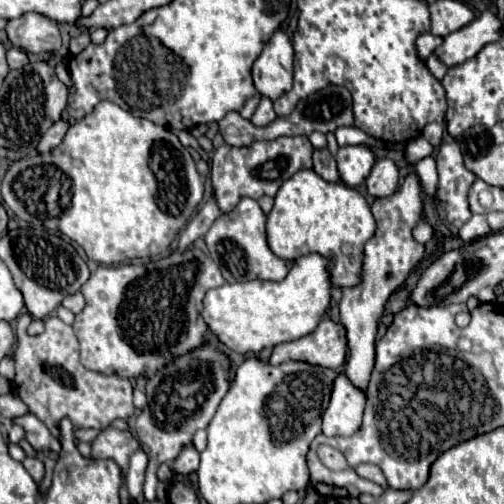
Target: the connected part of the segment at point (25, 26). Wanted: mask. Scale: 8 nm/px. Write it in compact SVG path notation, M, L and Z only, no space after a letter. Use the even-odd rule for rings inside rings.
M35 12L23 14L19 18L19 22L17 22L17 18L9 20L5 30L7 30L7 36L13 46L19 46L31 54L55 52L61 46L61 36L59 36L57 24Z

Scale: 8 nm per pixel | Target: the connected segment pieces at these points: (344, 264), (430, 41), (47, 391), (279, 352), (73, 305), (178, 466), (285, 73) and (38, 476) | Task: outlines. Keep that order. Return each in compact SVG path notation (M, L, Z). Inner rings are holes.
M299 170L293 174L277 192L273 210L267 216L267 244L275 256L287 262L295 262L307 254L319 254L327 260L329 270L333 272L333 288L355 288L363 276L363 248L365 242L375 232L375 220L371 214L371 206L365 196L357 190L345 186L343 182L325 182L313 170Z
M429 32L421 34L421 36L417 38L417 42L415 42L415 48L417 48L419 58L427 60L427 58L431 56L431 52L433 52L441 42L443 42L441 36L433 36L433 34L429 34Z
M27 316L17 318L17 350L15 350L15 378L13 392L27 404L49 432L59 438L59 424L63 418L73 422L73 430L107 428L115 418L129 418L135 412L133 388L127 378L117 374L99 374L87 370L79 360L79 340L69 324L51 316L45 320L45 332L39 336L27 334Z
M321 318L317 328L293 342L285 342L273 348L269 358L271 364L283 364L289 360L303 360L309 364L319 364L341 372L347 356L347 332L341 322L331 318Z
M75 292L75 294L67 296L67 300L63 300L63 306L69 308L73 314L79 314L85 308L85 298L81 292Z
M185 448L173 462L173 470L181 476L189 476L199 468L199 452L195 448Z
M281 28L265 44L253 64L253 82L261 96L277 100L293 86L293 44Z
M25 458L25 460L23 460L23 466L27 468L27 472L33 476L33 480L35 480L37 484L43 480L45 470L43 470L43 462L41 462L41 460L37 460L37 458Z

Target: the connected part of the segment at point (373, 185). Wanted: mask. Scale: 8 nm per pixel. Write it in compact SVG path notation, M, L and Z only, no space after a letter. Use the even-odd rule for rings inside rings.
M381 158L377 160L375 168L367 176L367 192L375 198L391 196L397 190L397 178L399 178L399 172L393 160Z

